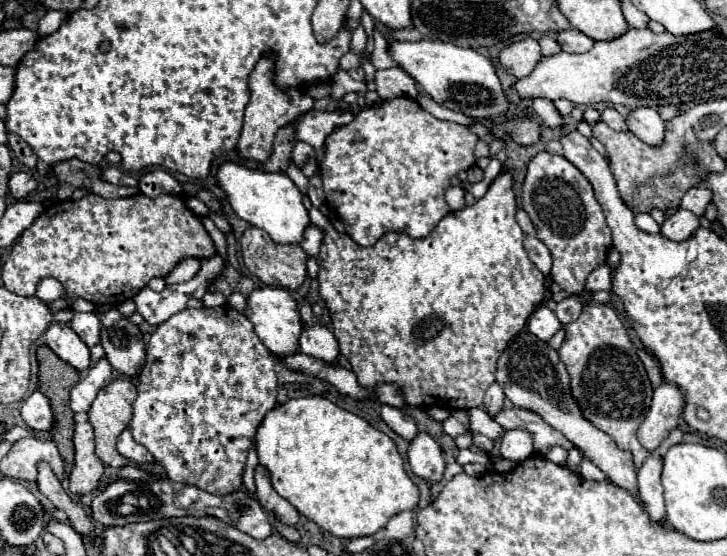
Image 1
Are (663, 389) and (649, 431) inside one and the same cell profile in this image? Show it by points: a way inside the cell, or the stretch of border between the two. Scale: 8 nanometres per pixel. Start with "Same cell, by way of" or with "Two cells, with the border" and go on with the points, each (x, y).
Same cell, by way of (654, 412)

